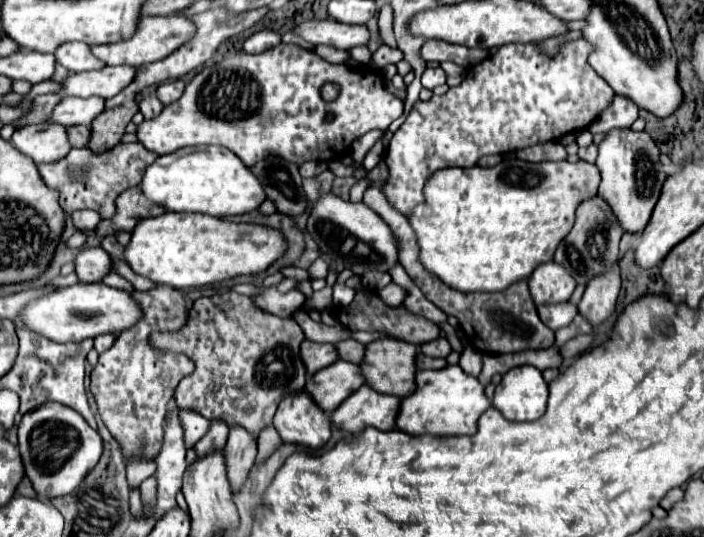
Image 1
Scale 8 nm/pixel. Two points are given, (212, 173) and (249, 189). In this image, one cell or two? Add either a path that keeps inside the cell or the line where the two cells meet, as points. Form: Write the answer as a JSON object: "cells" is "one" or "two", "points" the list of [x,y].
{"cells":"one","points":[[230,185]]}

